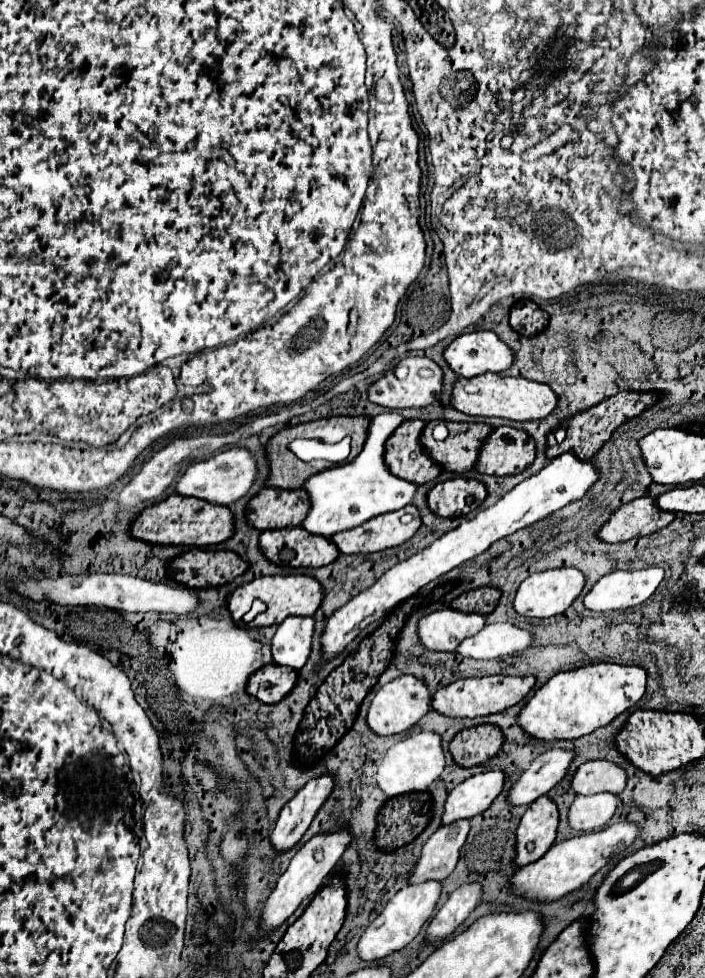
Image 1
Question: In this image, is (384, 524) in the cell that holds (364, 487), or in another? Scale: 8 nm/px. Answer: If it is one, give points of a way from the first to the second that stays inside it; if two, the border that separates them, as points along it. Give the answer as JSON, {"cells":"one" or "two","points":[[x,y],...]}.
{"cells":"two","points":[[330,538],[335,533],[349,531],[349,529],[364,525],[373,517],[397,511],[397,509],[413,504]]}

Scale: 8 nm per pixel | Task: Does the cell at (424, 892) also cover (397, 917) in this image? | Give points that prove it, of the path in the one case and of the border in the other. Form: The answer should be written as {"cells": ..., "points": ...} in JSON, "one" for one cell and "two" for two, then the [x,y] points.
{"cells":"one","points":[[411,906]]}

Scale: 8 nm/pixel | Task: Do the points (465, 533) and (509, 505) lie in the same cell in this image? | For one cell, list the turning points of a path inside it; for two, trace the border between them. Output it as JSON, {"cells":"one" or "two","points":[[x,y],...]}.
{"cells":"one","points":[[487,522]]}

